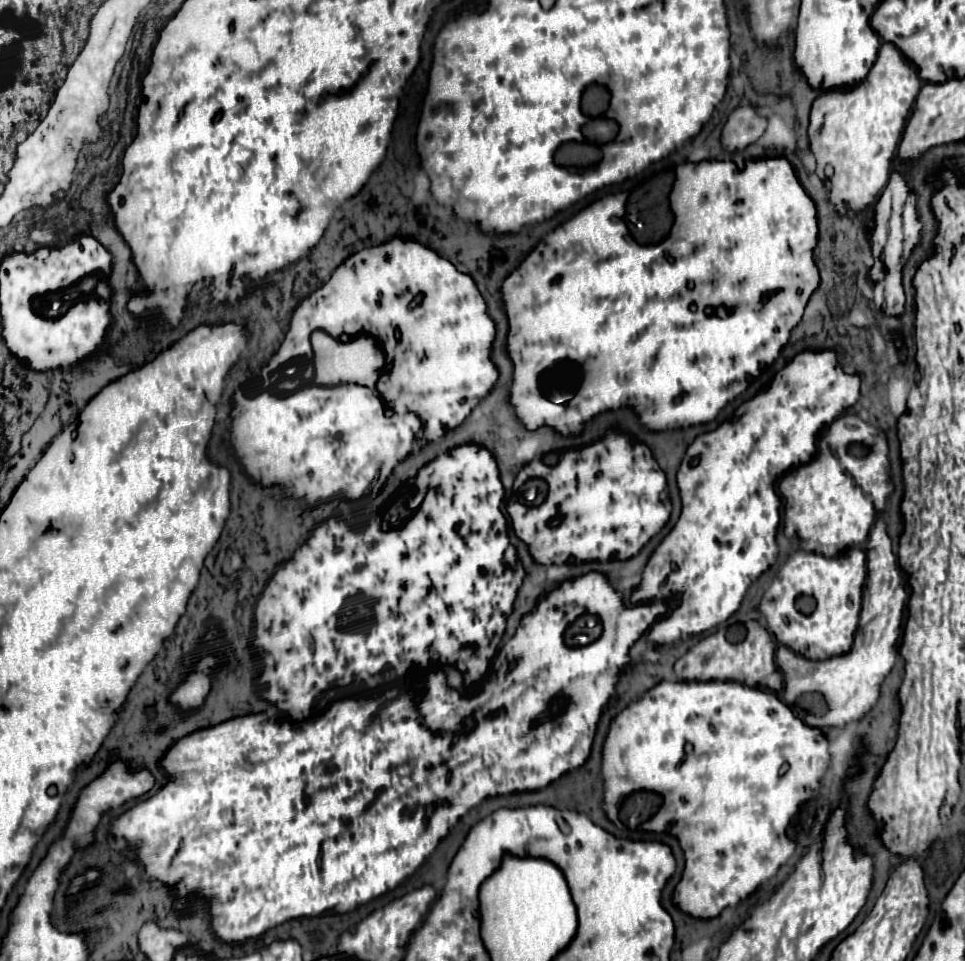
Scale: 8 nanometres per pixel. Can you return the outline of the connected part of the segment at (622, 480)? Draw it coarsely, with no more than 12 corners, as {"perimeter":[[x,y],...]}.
{"perimeter":[[623,433],[507,501],[539,565],[631,559],[671,513],[665,473]]}

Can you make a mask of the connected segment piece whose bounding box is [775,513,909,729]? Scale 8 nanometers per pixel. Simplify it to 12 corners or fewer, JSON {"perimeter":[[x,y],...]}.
{"perimeter":[[881,513],[851,651],[811,661],[777,645],[781,699],[821,693],[817,729],[877,703],[897,659],[907,575]]}

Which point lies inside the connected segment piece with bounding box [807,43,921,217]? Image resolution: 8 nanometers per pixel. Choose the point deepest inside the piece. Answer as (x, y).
(854, 133)

